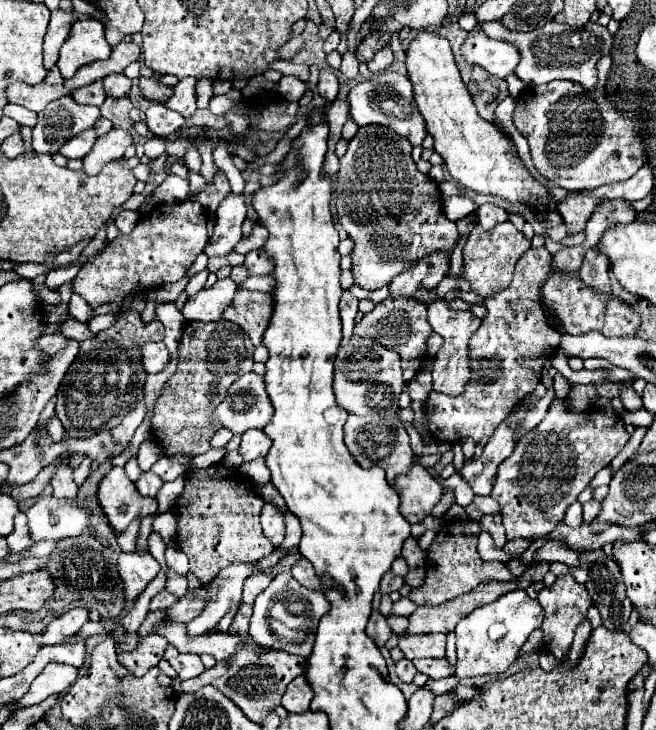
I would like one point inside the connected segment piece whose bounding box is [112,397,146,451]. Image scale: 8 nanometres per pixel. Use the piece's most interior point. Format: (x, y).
(123, 433)

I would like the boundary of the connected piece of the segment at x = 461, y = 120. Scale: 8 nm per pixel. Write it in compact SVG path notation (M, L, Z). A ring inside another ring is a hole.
M420 31L406 49L408 79L414 85L416 105L426 121L428 133L434 137L434 151L444 159L452 179L466 189L484 195L496 195L506 201L520 201L524 205L536 205L538 197L552 201L552 195L542 187L518 161L512 141L496 127L496 123L484 121L476 105L460 79L450 45L444 37L430 31Z

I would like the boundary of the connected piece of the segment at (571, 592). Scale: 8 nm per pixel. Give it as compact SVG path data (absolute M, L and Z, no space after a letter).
M570 573L568 575L562 575L556 579L556 583L548 589L542 589L540 595L538 595L538 601L546 613L544 617L544 623L542 623L542 633L544 633L544 647L554 653L554 657L558 661L562 661L570 647L572 647L572 641L574 641L574 633L576 633L576 627L586 619L586 613L592 605L590 601L590 595L586 593L586 587L580 585Z

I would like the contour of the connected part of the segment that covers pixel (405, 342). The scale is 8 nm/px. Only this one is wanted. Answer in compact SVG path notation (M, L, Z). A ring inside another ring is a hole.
M396 297L394 301L386 299L382 303L378 303L374 307L374 311L364 315L362 321L354 327L354 335L370 337L370 339L382 343L386 349L396 351L400 355L406 381L410 381L416 375L420 363L424 361L426 339L430 337L430 333L432 333L432 329L426 319L426 305L422 301L412 301L412 299L404 299L404 297Z

